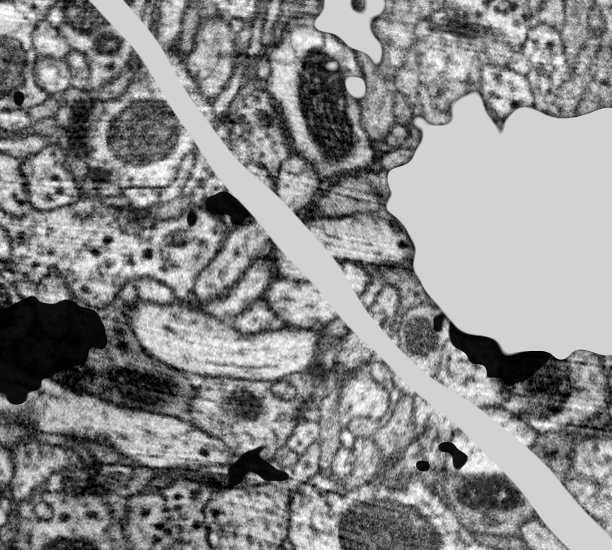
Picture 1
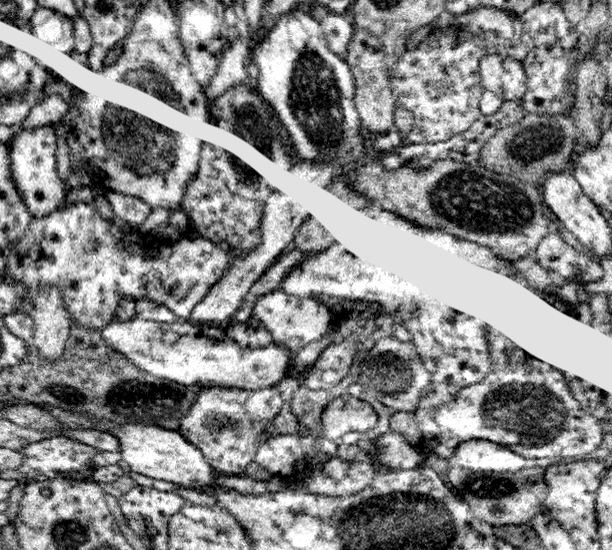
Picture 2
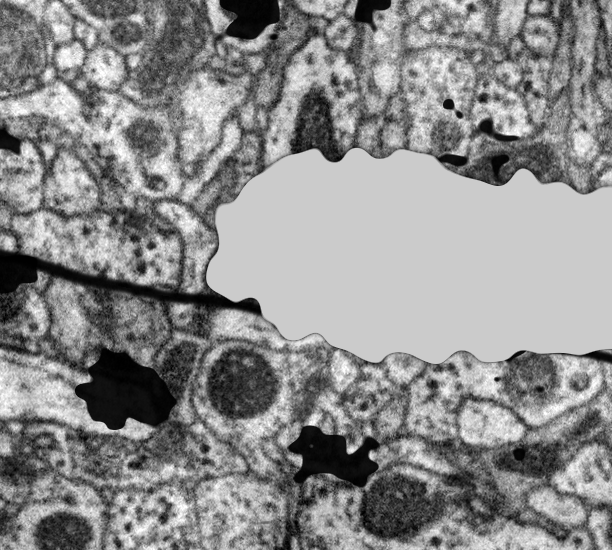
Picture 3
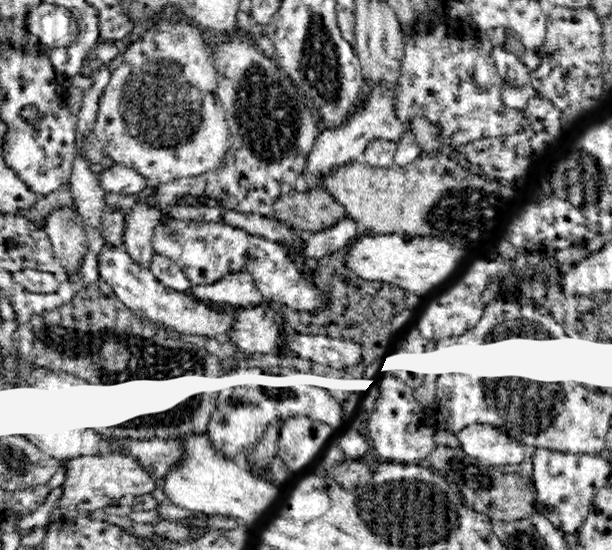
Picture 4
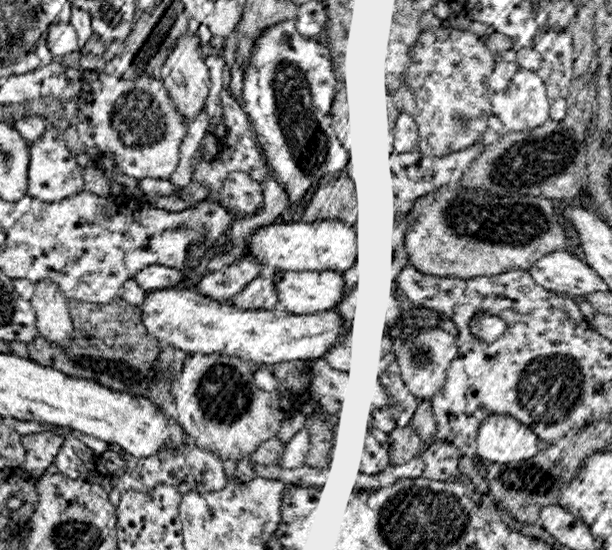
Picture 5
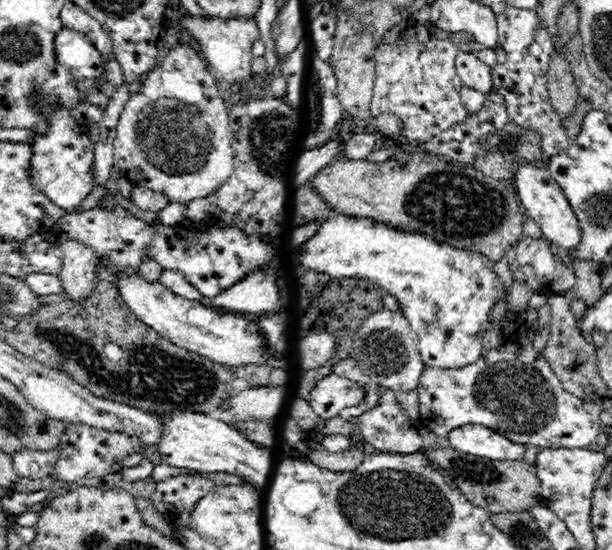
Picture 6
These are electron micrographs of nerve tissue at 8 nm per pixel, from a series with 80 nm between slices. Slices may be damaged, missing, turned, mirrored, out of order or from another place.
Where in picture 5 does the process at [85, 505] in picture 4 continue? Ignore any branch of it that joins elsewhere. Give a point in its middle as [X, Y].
[42, 449]

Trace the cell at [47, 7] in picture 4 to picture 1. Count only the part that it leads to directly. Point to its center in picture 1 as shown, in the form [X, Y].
[53, 74]

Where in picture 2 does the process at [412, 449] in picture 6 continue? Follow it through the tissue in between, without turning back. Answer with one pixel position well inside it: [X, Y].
[394, 452]

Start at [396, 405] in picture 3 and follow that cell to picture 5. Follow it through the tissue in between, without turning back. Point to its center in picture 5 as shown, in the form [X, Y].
[404, 444]

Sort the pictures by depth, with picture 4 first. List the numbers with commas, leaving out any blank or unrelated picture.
4, 6, 2, 1, 5, 3

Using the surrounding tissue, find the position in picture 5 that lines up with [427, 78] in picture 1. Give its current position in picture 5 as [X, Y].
[432, 75]

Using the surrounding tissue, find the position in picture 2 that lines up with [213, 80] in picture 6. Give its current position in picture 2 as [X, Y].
[187, 46]

